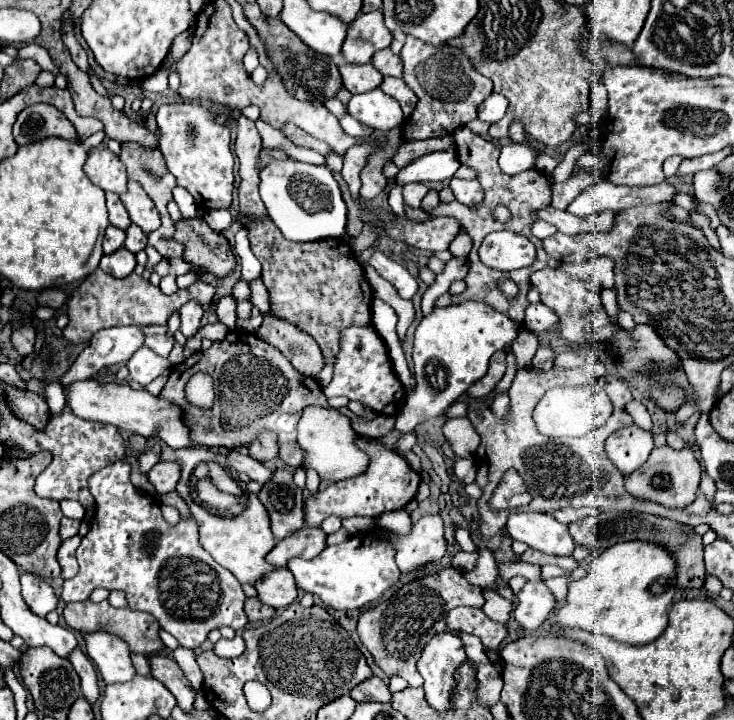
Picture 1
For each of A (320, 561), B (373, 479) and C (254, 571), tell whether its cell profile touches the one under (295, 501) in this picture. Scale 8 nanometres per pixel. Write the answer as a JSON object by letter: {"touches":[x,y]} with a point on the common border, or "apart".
{"A":"apart","B":{"touches":[303,513]},"C":{"touches":[268,516]}}

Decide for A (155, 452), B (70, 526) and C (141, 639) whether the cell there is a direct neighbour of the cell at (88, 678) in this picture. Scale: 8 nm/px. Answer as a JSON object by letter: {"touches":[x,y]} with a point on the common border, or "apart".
{"A":"apart","B":"apart","C":"apart"}

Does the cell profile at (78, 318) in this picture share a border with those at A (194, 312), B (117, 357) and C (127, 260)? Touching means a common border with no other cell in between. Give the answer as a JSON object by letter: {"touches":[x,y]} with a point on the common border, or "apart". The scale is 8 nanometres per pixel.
{"A":{"touches":[191,300]},"B":{"touches":[110,327]},"C":{"touches":[112,275]}}

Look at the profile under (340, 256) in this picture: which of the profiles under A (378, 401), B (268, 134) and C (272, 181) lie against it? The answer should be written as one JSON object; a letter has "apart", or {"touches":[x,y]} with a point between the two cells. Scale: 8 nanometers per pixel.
{"A":{"touches":[340,337]},"B":{"touches":[261,140]},"C":{"touches":[279,228]}}

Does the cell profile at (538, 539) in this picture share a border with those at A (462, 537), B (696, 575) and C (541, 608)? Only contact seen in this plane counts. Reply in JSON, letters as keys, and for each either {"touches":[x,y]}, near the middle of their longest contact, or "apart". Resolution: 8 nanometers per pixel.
{"A":"apart","B":{"touches":[570,535]},"C":"apart"}

